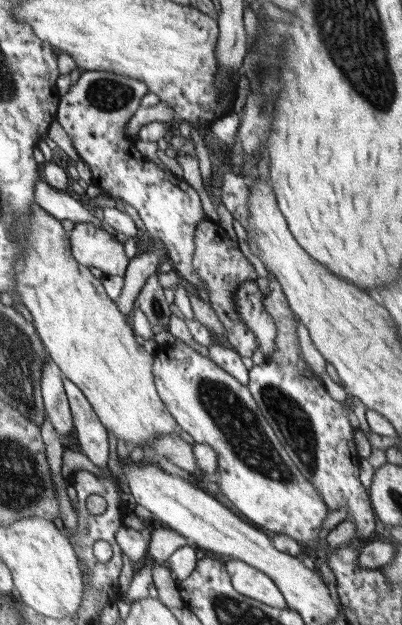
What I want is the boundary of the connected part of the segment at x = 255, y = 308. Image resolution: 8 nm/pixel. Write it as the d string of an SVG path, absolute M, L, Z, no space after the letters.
M253 280L243 282L235 292L235 305L241 323L257 337L261 352L268 357L277 350L277 325L265 311L262 298L259 286Z

